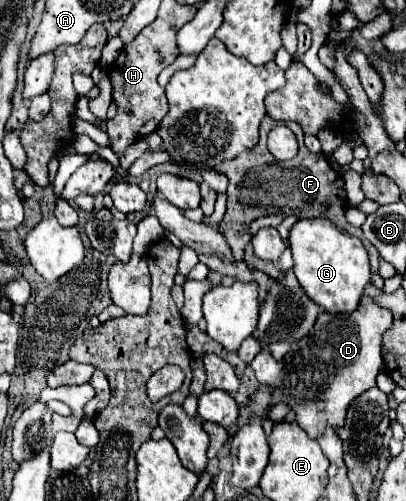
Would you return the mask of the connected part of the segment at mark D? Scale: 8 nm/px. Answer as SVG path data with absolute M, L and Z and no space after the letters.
M364 297L354 313L320 313L310 339L304 337L298 341L284 361L278 363L270 353L260 351L250 367L260 383L274 387L274 401L288 403L296 411L296 423L316 439L326 423L332 427L342 425L350 401L376 385L374 379L382 371L382 337L390 325L390 309Z

